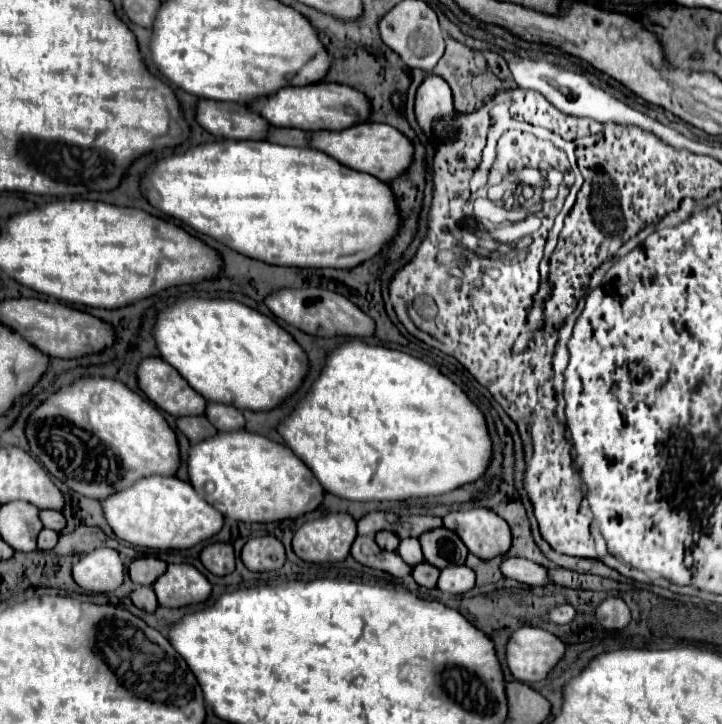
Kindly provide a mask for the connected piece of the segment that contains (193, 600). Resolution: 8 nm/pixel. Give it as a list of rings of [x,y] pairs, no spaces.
[[[169,564],[167,572],[153,584],[157,600],[167,608],[181,608],[205,602],[211,596],[207,578],[189,564]]]

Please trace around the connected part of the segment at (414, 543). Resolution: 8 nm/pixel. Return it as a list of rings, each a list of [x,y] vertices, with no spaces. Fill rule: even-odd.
[[[417,538],[401,540],[397,552],[399,552],[399,556],[401,556],[407,564],[411,564],[411,568],[417,566],[417,564],[421,564],[421,562],[425,560],[425,558],[423,558],[423,552],[421,552],[421,544],[419,544]]]

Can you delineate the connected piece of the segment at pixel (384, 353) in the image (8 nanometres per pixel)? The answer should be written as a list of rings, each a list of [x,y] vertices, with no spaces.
[[[351,340],[351,342],[343,342],[339,344],[327,358],[325,362],[325,370],[319,376],[317,384],[313,384],[311,392],[299,402],[299,406],[291,412],[291,416],[285,418],[285,422],[281,422],[279,426],[279,434],[283,436],[283,440],[289,444],[289,448],[313,470],[313,474],[319,478],[321,486],[339,496],[339,498],[347,498],[347,500],[355,500],[355,502],[391,502],[391,500],[409,500],[409,498],[429,498],[429,496],[441,496],[447,494],[459,486],[471,484],[475,480],[479,480],[493,458],[493,444],[491,444],[491,436],[485,424],[485,416],[483,412],[467,398],[467,394],[453,384],[449,378],[445,378],[437,368],[429,366],[427,362],[413,358],[405,352],[397,352],[397,350],[389,350],[389,348],[381,348],[381,346],[369,346],[361,340]]]

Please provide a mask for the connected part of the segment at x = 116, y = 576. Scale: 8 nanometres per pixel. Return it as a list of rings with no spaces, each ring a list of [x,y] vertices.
[[[97,548],[73,566],[75,582],[89,592],[113,592],[123,584],[123,562],[113,548]]]

